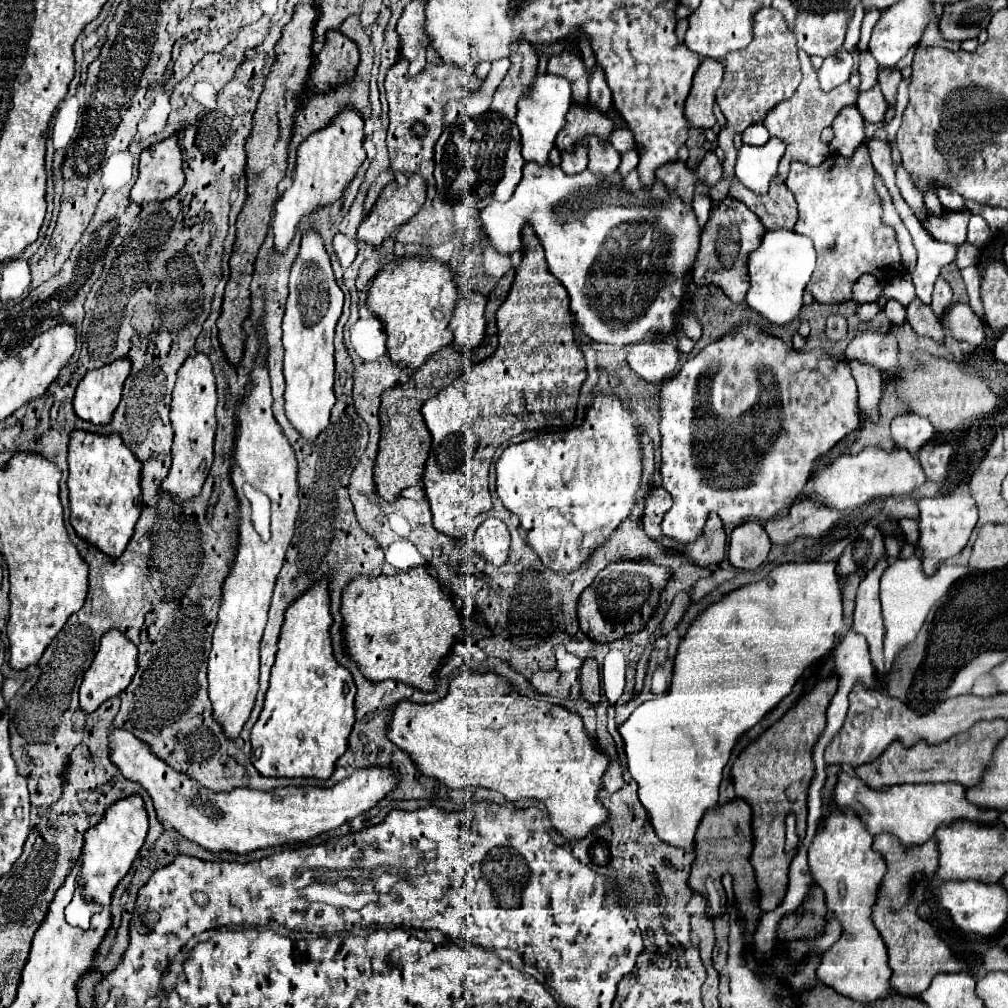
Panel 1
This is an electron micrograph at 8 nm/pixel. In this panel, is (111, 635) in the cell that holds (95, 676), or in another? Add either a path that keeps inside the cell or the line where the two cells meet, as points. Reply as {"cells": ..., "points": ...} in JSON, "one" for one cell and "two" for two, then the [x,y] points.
{"cells":"one","points":[[112,657]]}

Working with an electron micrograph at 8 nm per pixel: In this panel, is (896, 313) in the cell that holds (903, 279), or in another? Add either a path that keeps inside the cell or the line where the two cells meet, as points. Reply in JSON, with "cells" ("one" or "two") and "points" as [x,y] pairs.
{"cells":"two","points":[[881,309],[883,309],[885,303],[892,298],[894,298],[894,300],[898,300],[898,302],[900,302],[902,306],[906,307]]}

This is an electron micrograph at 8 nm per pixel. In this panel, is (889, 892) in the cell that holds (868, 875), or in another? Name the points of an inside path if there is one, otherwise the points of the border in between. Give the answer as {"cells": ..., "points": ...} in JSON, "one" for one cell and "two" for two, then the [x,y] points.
{"cells":"two","points":[[873,837],[872,850],[884,858],[887,866],[887,872],[880,884],[877,900],[872,908],[871,915],[874,926],[878,930]]}

